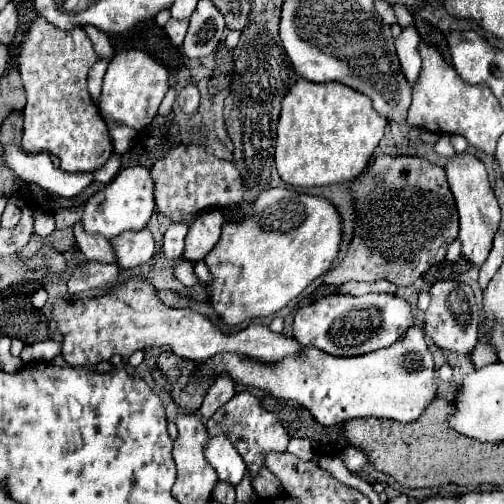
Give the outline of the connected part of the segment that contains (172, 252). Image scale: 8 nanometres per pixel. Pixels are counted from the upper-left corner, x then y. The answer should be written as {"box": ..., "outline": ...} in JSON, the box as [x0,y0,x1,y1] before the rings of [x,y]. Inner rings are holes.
{"box":[164,225,188,263],"outline":[[[170,225],[168,231],[164,233],[164,257],[170,263],[176,263],[184,257],[184,239],[186,239],[188,227],[186,225]]]}

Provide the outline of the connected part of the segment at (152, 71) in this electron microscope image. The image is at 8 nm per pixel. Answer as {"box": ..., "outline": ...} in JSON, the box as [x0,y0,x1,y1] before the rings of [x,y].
{"box":[100,49,168,129],"outline":[[[126,49],[120,51],[112,57],[106,75],[104,75],[104,85],[102,85],[102,95],[100,95],[100,109],[104,117],[114,119],[116,123],[142,129],[146,127],[154,115],[158,113],[158,107],[168,91],[168,71],[162,63],[152,59],[148,53],[140,49]]]}

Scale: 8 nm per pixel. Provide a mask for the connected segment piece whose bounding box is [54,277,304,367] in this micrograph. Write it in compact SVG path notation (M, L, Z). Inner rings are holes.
M138 277L92 299L78 299L74 303L70 299L58 299L54 301L54 319L58 321L58 331L64 335L62 357L72 367L92 367L100 361L110 361L114 355L130 357L138 349L156 345L168 345L178 357L196 363L204 363L220 353L236 353L272 365L286 357L300 357L304 351L304 345L300 345L296 337L272 333L266 325L258 323L250 323L238 333L222 333L202 313L162 305L156 297L156 289Z

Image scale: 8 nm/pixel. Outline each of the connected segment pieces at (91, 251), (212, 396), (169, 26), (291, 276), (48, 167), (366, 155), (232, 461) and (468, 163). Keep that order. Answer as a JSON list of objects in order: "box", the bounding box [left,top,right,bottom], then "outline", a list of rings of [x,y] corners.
[{"box":[74,223,118,265],"outline":[[[80,223],[74,225],[74,237],[76,237],[76,243],[86,259],[100,261],[104,265],[118,263],[114,247],[108,241],[104,241],[104,237],[88,237],[88,233],[84,233],[84,229],[80,229]]]},{"box":[200,373,236,419],"outline":[[[222,373],[214,379],[214,383],[210,385],[204,401],[202,401],[202,407],[200,407],[200,415],[204,419],[212,417],[216,413],[216,409],[220,409],[224,403],[228,403],[232,397],[236,395],[234,391],[234,381],[228,373]]]},{"box":[164,19,188,45],"outline":[[[168,19],[168,23],[164,25],[164,31],[168,33],[168,37],[170,37],[170,41],[172,41],[174,45],[182,45],[182,41],[184,41],[184,37],[186,37],[186,33],[188,33],[188,21],[186,21],[186,19],[184,19],[184,21]]]},{"box":[204,189,342,325],"outline":[[[266,189],[256,203],[252,213],[246,215],[242,223],[226,223],[222,227],[222,237],[216,247],[206,255],[204,263],[212,273],[212,283],[208,285],[210,301],[214,311],[228,325],[238,325],[246,319],[268,317],[280,311],[296,295],[300,295],[314,279],[324,275],[338,257],[342,243],[342,215],[336,205],[326,197],[304,195],[292,189]]]},{"box":[2,145,94,197],"outline":[[[6,145],[2,149],[4,165],[26,183],[34,183],[54,195],[74,197],[94,179],[92,173],[68,173],[52,165],[50,155],[46,153],[26,153],[16,145]]]},{"box":[274,79,386,187],"outline":[[[300,79],[282,101],[274,153],[276,171],[286,185],[294,187],[352,181],[368,167],[386,123],[372,109],[364,93],[356,93],[340,83],[310,83]]]},{"box":[204,435,246,485],"outline":[[[210,435],[204,443],[204,455],[208,463],[216,469],[218,479],[228,481],[230,485],[240,483],[246,463],[242,461],[240,453],[236,453],[234,445],[226,435]]]},{"box":[444,153,500,265],"outline":[[[456,153],[448,159],[448,163],[444,165],[444,171],[446,171],[448,187],[454,195],[456,209],[460,215],[458,239],[462,241],[462,255],[466,259],[470,259],[474,265],[482,265],[490,253],[492,239],[494,239],[494,233],[496,233],[498,223],[500,223],[500,207],[498,207],[498,201],[494,199],[494,191],[492,191],[490,181],[488,181],[486,165],[474,155]]]}]

